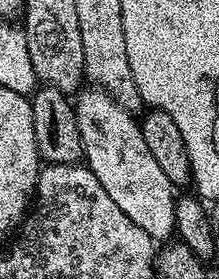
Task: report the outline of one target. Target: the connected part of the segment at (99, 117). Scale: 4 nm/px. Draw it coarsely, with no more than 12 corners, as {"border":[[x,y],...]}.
{"border":[[106,91],[73,103],[85,165],[133,225],[175,235],[177,191]]}

